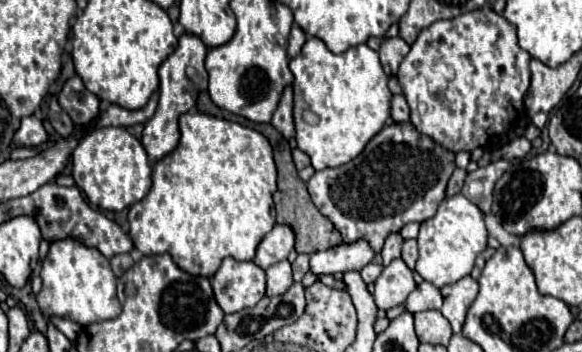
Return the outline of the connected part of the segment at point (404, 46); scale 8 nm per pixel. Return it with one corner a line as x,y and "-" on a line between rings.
392,37
392,39
384,39
382,47
380,47
380,63
386,71
386,75
396,75
396,69
400,65
400,61
408,55
410,45
400,39
400,37

